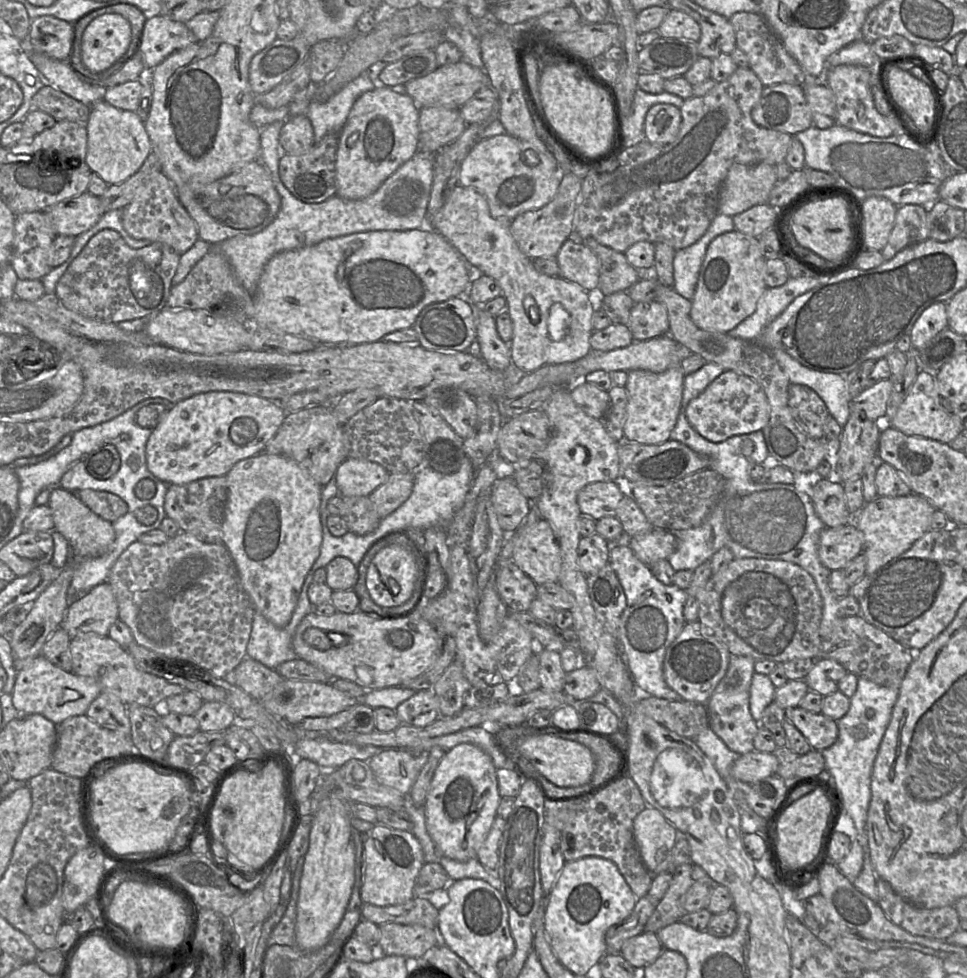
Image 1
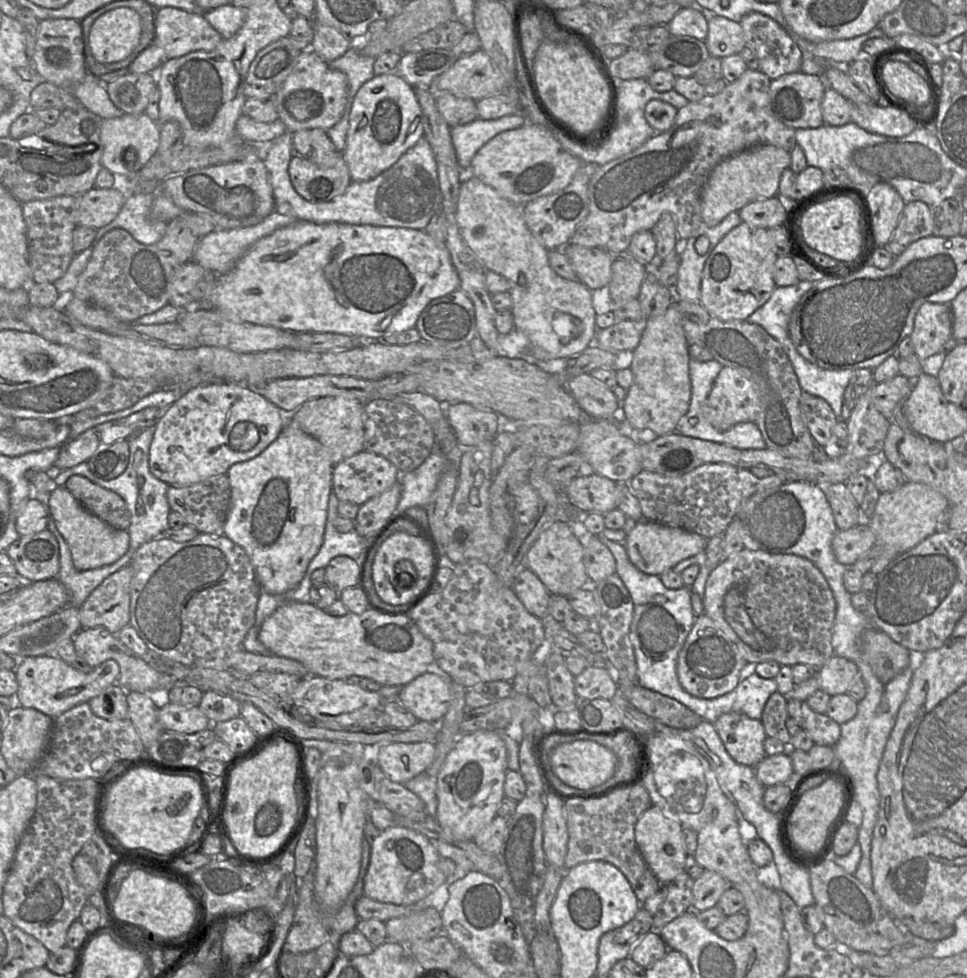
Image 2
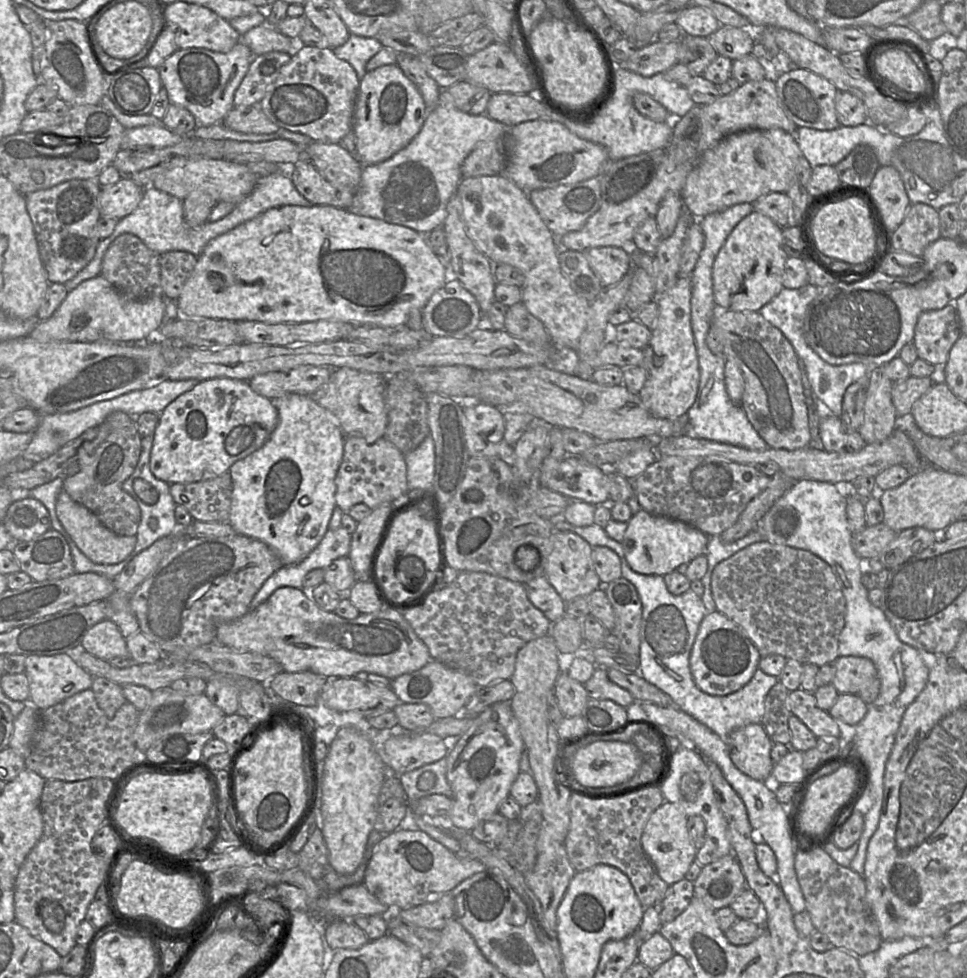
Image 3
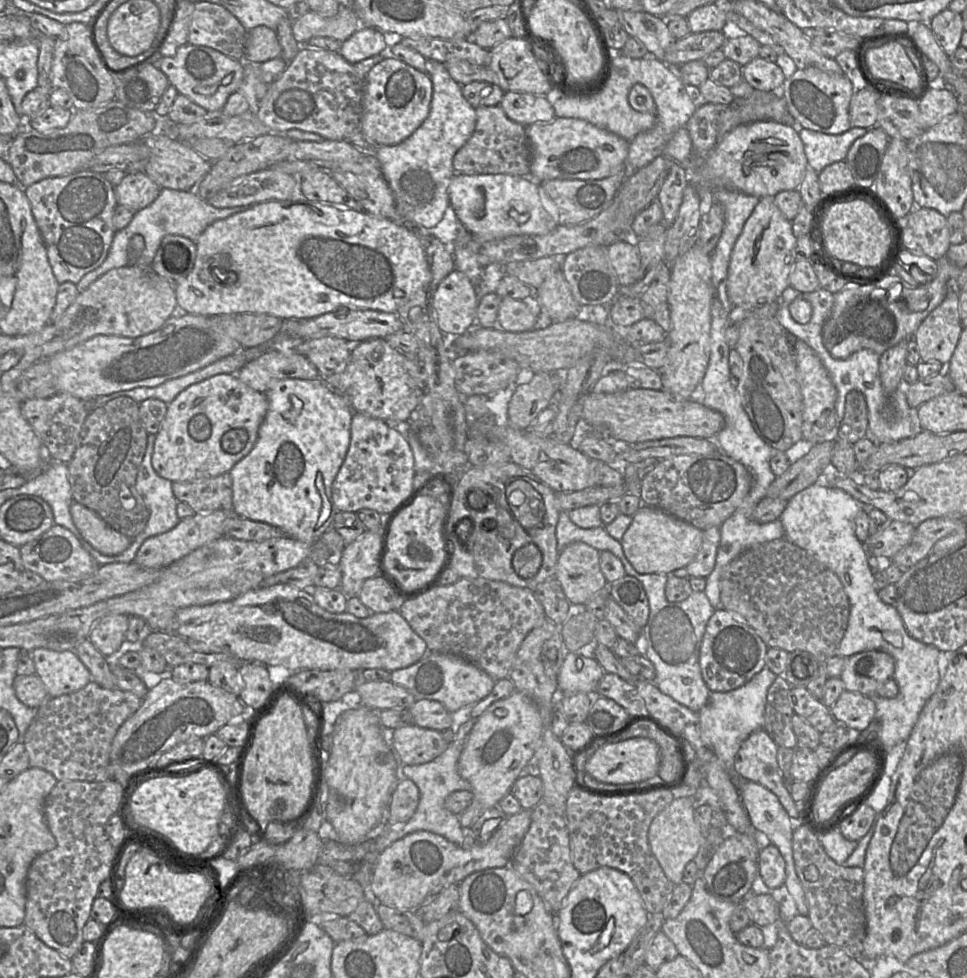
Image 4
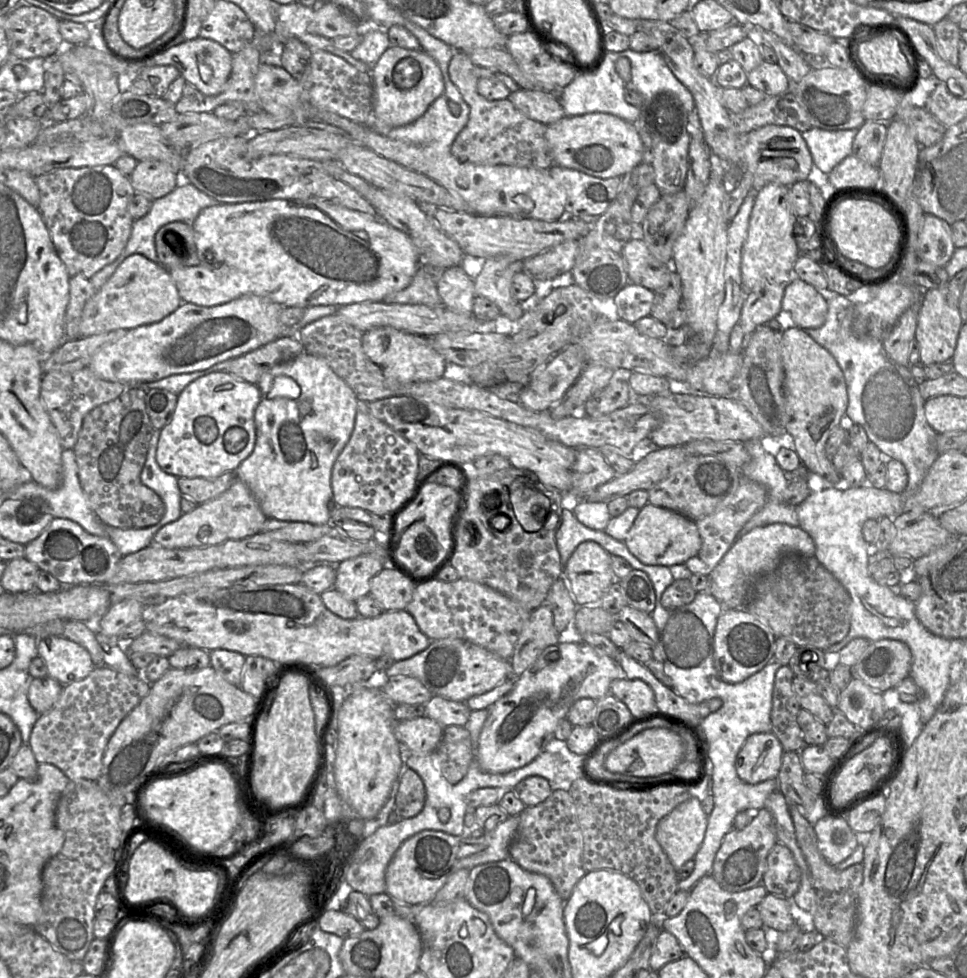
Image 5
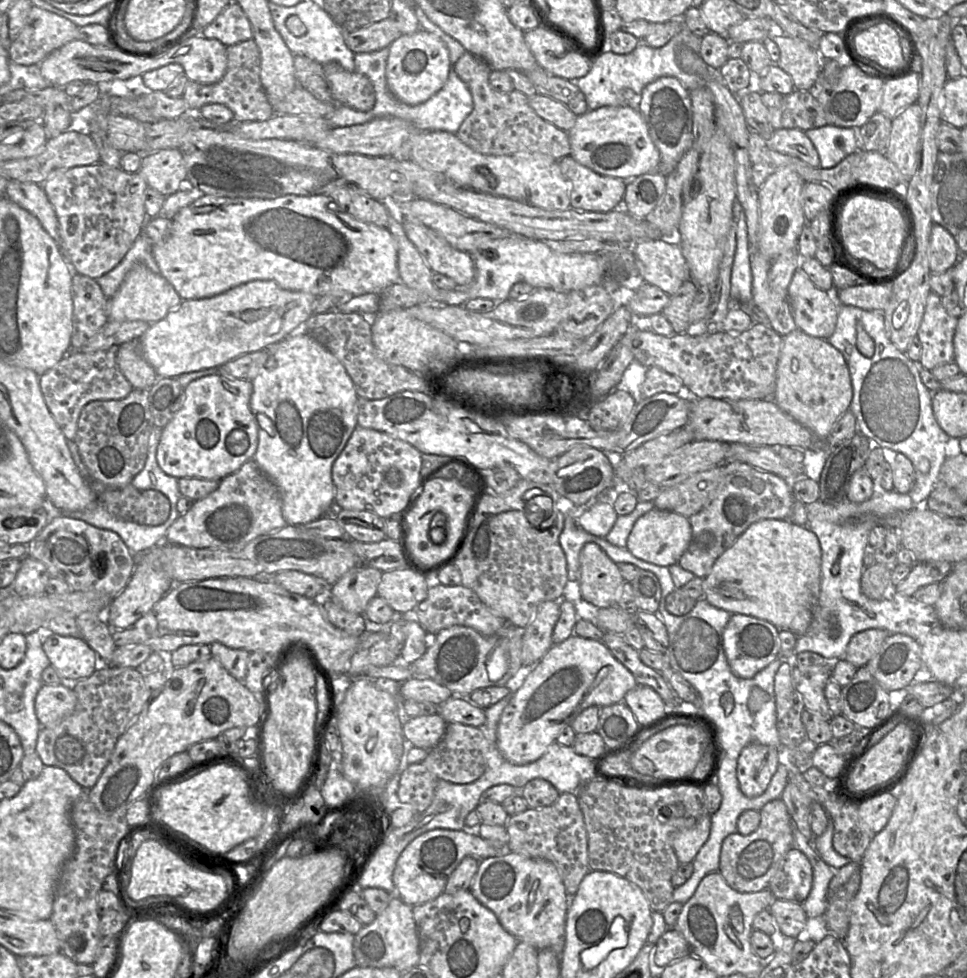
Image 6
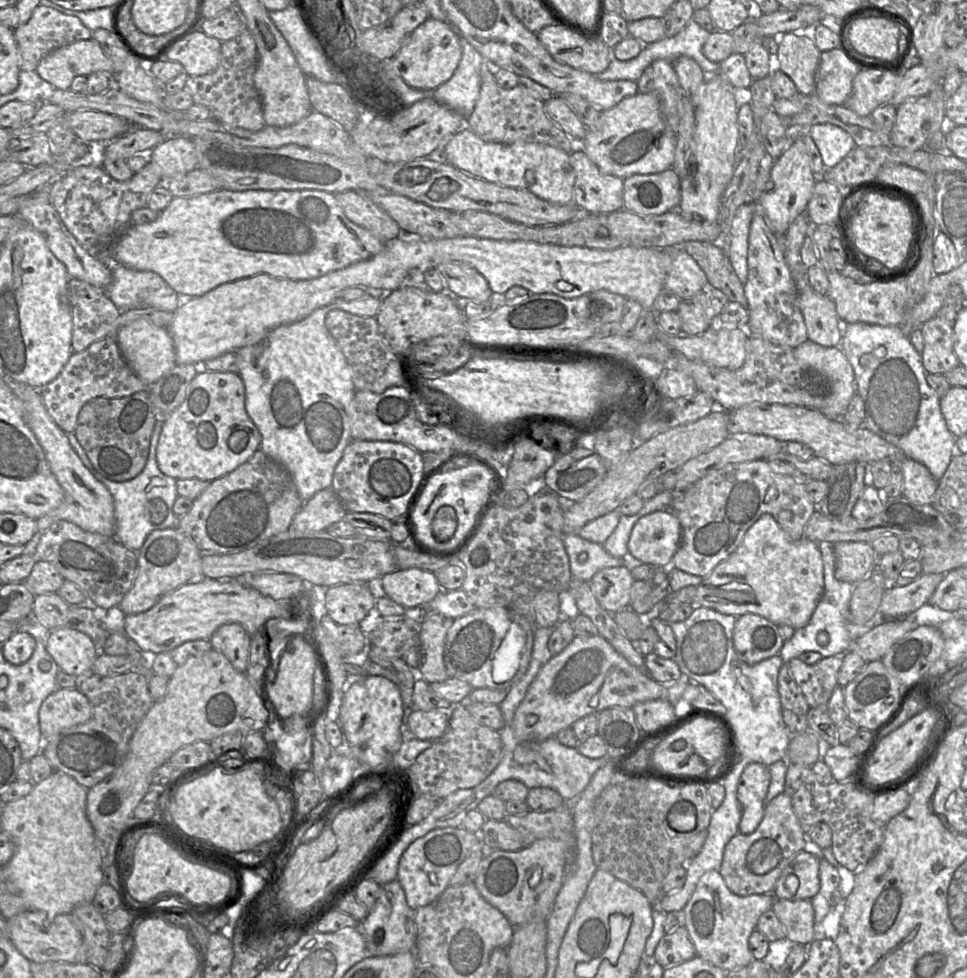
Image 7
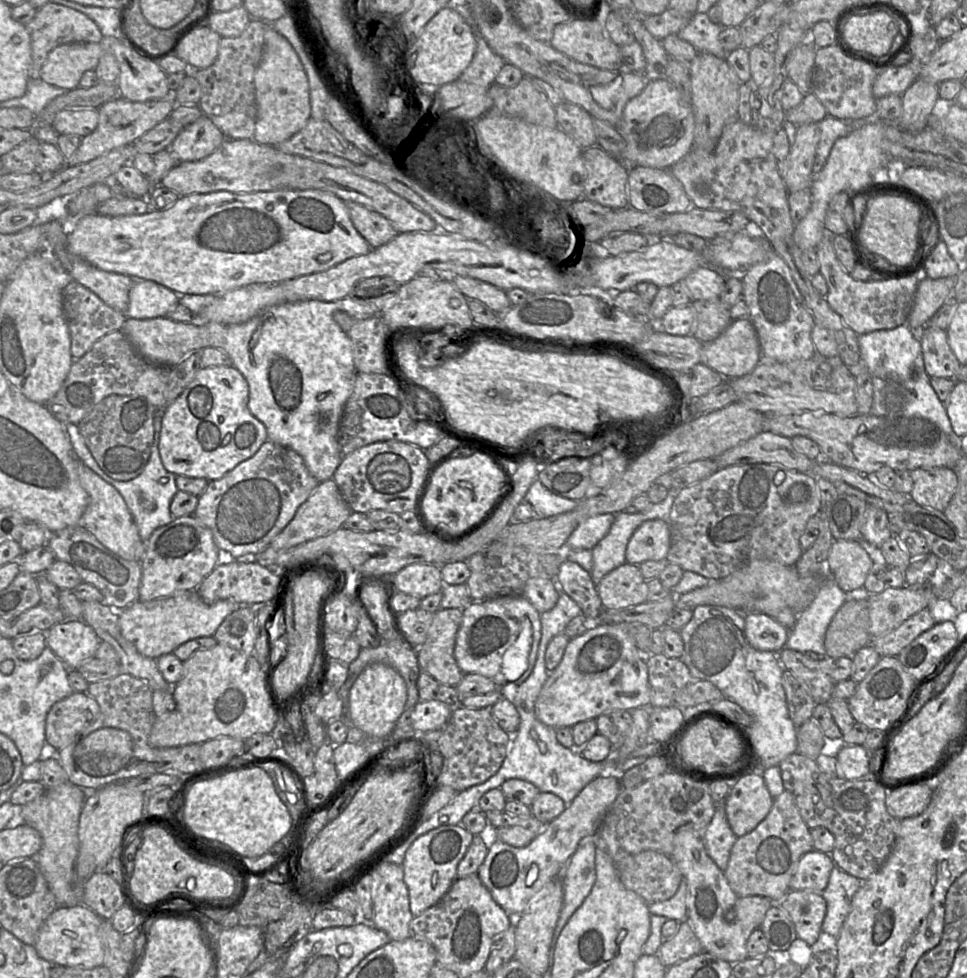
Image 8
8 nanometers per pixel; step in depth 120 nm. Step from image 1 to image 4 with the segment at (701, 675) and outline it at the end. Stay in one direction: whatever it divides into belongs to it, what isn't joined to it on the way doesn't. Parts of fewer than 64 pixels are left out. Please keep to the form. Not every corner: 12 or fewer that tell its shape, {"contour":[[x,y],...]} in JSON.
{"contour":[[717,608],[699,663],[712,691],[739,688],[766,666],[767,645]]}

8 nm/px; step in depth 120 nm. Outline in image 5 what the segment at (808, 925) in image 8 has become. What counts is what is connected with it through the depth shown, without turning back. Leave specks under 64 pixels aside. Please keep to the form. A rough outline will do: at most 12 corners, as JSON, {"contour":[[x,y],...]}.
{"contour":[[768,893],[756,906],[764,927],[795,925],[787,899]]}

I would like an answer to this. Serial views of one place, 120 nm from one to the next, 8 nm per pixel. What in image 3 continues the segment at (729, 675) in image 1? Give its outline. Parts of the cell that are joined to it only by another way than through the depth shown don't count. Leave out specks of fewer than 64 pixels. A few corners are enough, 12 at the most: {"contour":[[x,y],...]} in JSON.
{"contour":[[761,723],[723,739],[732,762],[770,781],[773,742]]}

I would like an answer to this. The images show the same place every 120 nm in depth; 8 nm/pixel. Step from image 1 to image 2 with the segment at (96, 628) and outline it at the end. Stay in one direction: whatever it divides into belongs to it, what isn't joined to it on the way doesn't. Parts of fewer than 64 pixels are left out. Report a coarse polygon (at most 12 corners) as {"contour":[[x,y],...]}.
{"contour":[[132,568],[107,577],[79,607],[83,629],[130,624]]}

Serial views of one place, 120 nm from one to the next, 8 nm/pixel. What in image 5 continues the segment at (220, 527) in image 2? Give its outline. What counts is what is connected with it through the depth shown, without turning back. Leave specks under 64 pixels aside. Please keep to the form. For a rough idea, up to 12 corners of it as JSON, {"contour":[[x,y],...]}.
{"contour":[[234,472],[178,478],[184,497],[202,504],[224,493]]}

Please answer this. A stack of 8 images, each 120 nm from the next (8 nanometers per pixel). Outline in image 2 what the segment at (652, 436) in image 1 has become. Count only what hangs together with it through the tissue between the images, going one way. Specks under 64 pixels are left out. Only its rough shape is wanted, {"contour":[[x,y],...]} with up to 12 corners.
{"contour":[[676,297],[645,320],[622,418],[663,436],[691,400]]}

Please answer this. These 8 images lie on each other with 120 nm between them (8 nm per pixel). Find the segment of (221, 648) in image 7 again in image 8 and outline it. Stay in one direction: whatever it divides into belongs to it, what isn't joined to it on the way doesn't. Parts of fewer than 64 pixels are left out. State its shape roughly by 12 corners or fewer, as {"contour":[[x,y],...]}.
{"contour":[[241,605],[213,635],[217,643],[252,655],[256,607]]}

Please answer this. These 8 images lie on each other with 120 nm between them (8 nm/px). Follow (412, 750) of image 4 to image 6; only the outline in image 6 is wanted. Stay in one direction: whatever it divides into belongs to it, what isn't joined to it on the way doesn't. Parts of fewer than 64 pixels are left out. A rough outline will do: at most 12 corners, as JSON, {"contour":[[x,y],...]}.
{"contour":[[435,713],[410,718],[404,739],[430,750],[443,738],[447,725]]}

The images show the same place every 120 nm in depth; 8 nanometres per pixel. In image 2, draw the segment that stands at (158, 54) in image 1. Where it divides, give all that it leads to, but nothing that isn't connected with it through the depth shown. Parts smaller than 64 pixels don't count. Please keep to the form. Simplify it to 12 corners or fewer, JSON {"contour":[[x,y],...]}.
{"contour":[[155,9],[165,59],[212,51],[223,40],[203,14]]}

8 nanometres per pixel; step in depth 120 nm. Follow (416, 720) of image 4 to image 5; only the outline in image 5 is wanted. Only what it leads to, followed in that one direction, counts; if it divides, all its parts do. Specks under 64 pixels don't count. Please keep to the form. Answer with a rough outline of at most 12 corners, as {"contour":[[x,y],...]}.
{"contour":[[432,696],[426,716],[443,727],[464,727],[471,710],[466,702]]}

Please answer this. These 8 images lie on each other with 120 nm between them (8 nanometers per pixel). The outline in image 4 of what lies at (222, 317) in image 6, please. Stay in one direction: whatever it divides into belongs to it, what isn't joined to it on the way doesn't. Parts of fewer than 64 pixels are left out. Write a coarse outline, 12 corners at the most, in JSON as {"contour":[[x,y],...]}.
{"contour":[[188,313],[135,338],[98,335],[47,360],[87,401],[158,386],[241,349]]}

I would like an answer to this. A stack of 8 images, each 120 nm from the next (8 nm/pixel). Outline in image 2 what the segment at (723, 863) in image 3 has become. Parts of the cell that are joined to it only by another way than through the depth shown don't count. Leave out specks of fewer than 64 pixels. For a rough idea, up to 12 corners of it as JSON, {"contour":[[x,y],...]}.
{"contour":[[705,870],[692,889],[692,910],[717,905],[731,883]]}

